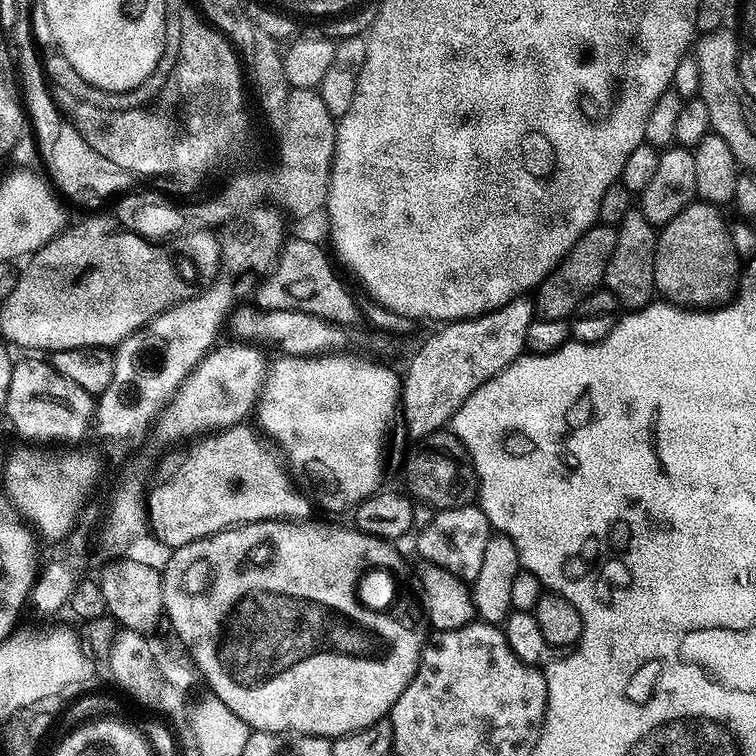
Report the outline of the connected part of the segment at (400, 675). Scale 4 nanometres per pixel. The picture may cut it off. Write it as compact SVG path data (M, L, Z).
M259 520L258 522L250 522L249 524L237 524L234 528L227 528L221 532L216 532L212 536L207 536L201 540L190 542L181 548L171 549L168 565L162 568L162 598L164 599L164 616L166 620L172 623L172 628L176 631L176 636L182 643L188 647L188 652L192 655L191 661L195 664L197 671L204 675L209 686L212 687L212 694L215 699L220 700L226 706L230 706L230 710L234 710L234 714L238 714L238 718L242 718L242 722L246 722L249 729L257 732L282 732L285 734L303 734L306 736L326 736L335 738L344 736L348 732L357 732L363 728L369 728L374 722L385 719L391 713L394 702L398 702L398 698L402 694L402 690L406 690L406 686L414 678L414 674L420 665L420 655L426 643L426 635L424 636L425 625L419 619L415 620L411 616L412 608L402 601L396 600L396 580L392 576L376 577L376 572L400 572L404 568L404 560L395 552L393 545L386 540L380 540L377 536L371 536L365 532L357 530L355 527L338 528L334 524L312 524L313 522L297 522L295 520Z

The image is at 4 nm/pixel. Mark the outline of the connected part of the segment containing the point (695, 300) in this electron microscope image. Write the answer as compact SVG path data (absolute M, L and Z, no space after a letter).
M693 202L686 206L686 210L682 210L682 214L670 218L670 222L659 229L656 238L656 253L654 254L654 282L656 283L656 292L664 295L661 297L667 303L700 310L705 306L719 305L733 289L732 275L736 272L738 253L732 246L729 221L724 221L724 216L720 212L723 211L717 205Z

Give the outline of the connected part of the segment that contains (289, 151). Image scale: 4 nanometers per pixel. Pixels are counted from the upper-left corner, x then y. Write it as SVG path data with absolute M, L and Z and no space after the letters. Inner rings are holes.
M293 88L288 94L289 125L284 136L282 184L288 189L288 204L295 212L310 212L316 216L328 202L338 120L326 110L326 102L322 102L317 89Z

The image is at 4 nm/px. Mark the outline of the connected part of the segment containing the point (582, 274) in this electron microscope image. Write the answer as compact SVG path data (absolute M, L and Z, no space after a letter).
M593 224L578 242L569 250L564 259L557 264L551 274L546 277L534 292L534 312L541 320L568 320L574 306L586 298L586 294L595 292L604 283L604 271L610 262L610 254L614 254L616 245L616 228L610 224Z

